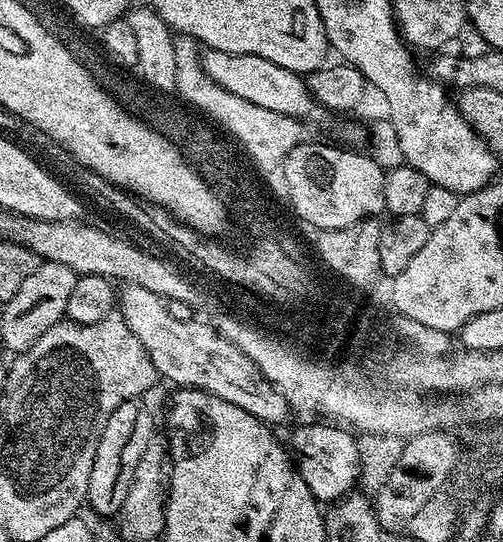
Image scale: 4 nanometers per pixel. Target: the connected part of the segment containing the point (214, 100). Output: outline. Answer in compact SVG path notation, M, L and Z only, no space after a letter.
M175 39L176 46L176 92L179 92L190 104L195 104L206 116L211 116L226 132L231 132L242 143L242 148L254 159L254 164L262 172L270 172L279 167L286 155L303 143L305 125L291 116L281 116L272 110L264 110L264 106L256 106L252 102L244 102L244 98L236 98L228 90L224 90L216 82L212 82L209 74L202 69L200 48L193 39Z

